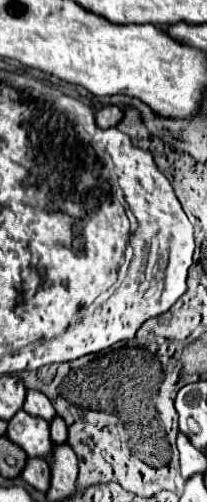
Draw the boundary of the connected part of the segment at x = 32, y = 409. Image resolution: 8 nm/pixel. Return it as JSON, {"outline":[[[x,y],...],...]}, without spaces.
{"outline":[[[29,390],[27,392],[27,398],[25,398],[25,404],[23,404],[23,410],[29,412],[31,416],[37,416],[37,418],[43,418],[47,422],[53,420],[55,416],[55,410],[49,402],[49,398],[37,390]]]}

